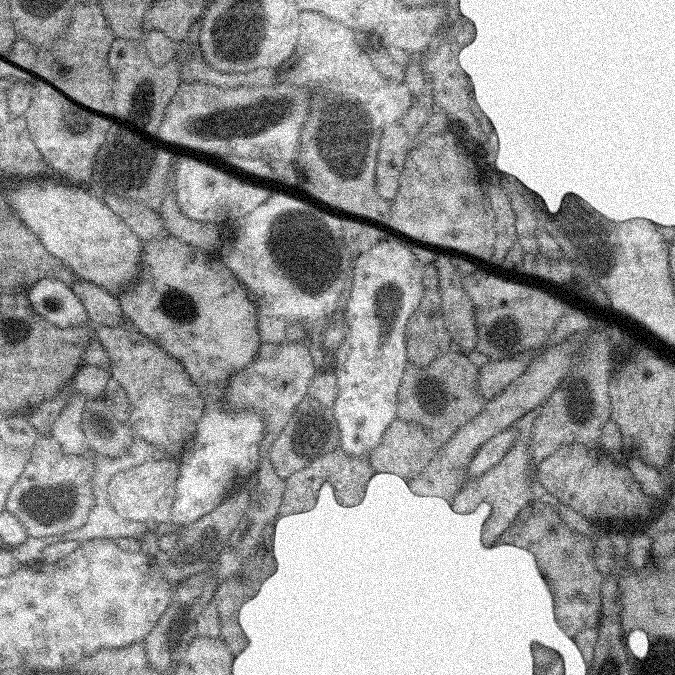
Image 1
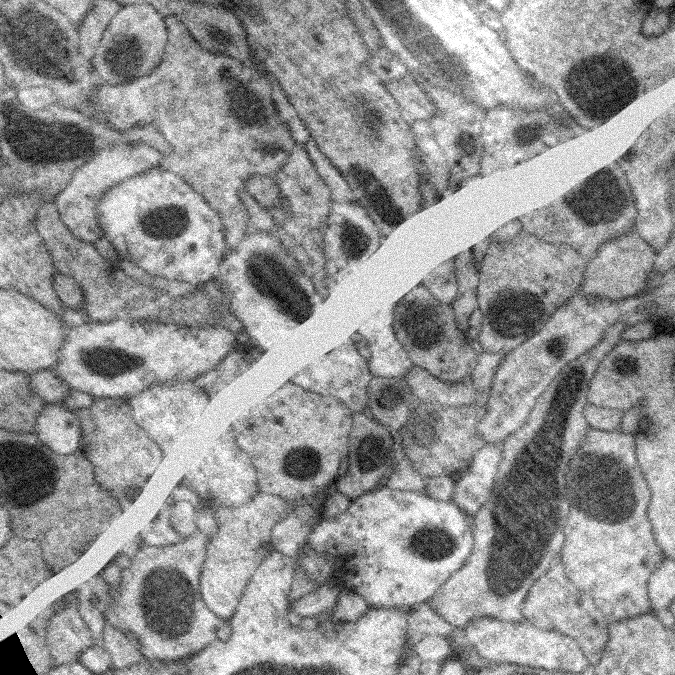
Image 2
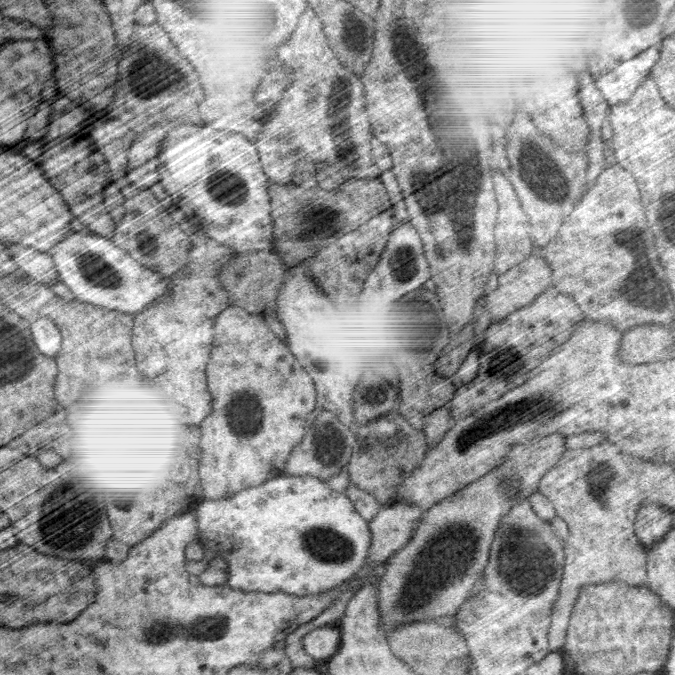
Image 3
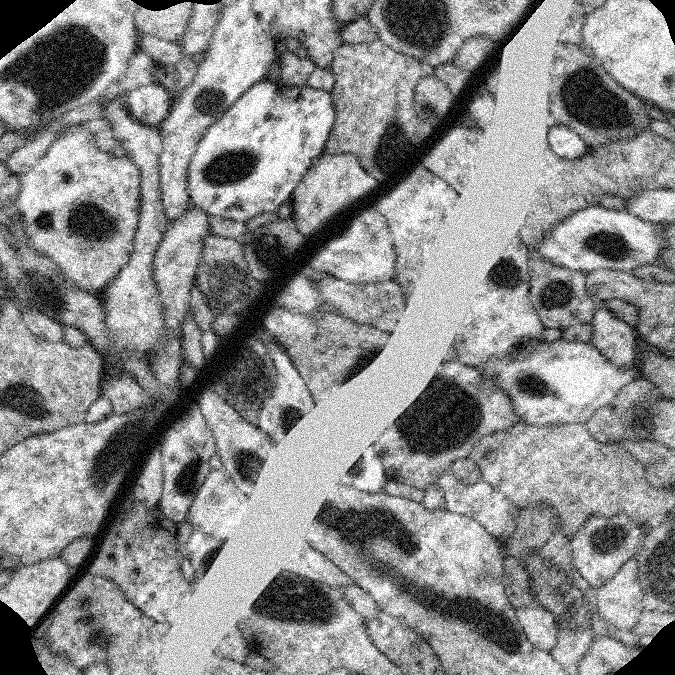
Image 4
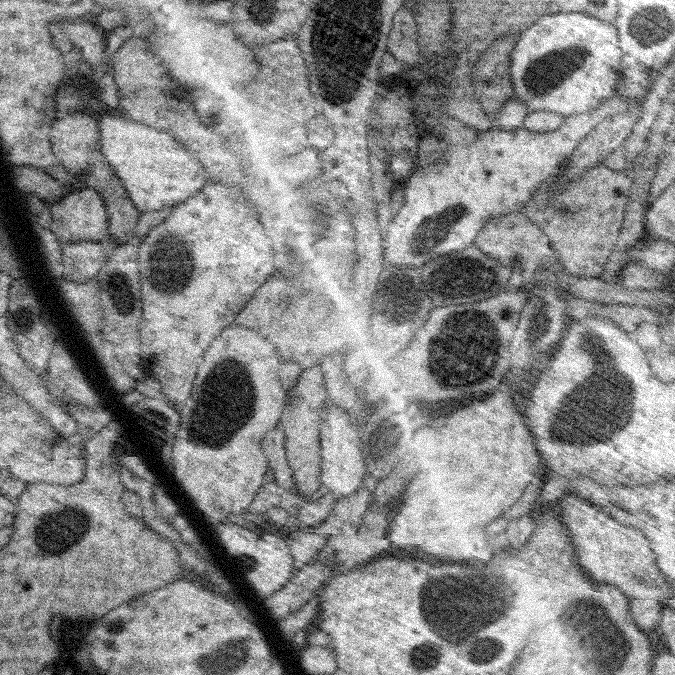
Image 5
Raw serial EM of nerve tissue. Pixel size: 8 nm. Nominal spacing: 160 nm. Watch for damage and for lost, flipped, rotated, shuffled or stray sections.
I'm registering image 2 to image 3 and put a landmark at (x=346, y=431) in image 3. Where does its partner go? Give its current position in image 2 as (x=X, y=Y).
(x=390, y=431)

